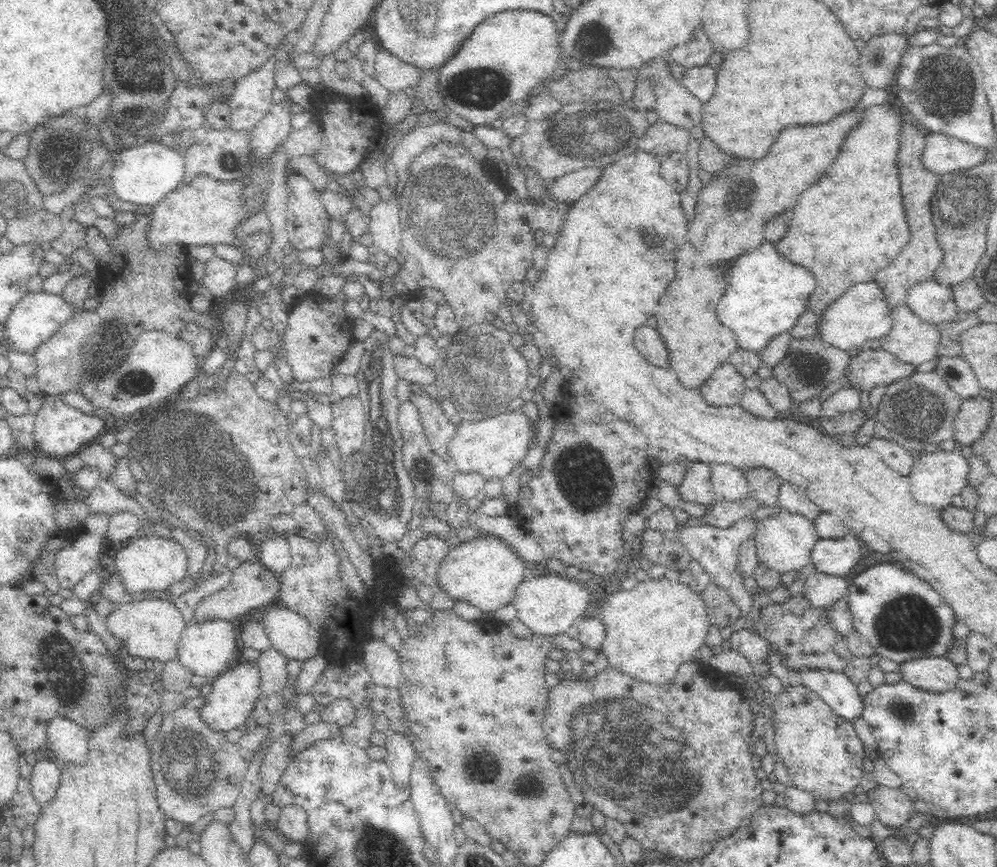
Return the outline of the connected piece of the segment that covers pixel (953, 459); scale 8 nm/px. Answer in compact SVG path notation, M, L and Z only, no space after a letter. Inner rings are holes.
M956 445L954 450L938 448L935 452L918 453L910 474L911 490L921 504L931 505L936 509L944 510L946 507L951 506L952 498L960 495L962 489L970 484L970 474L970 460L964 456L959 445Z

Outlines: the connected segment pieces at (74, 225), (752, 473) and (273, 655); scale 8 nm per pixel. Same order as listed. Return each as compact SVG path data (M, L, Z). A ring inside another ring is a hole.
M68 203L55 215L62 223L63 231L58 238L52 241L51 248L65 256L72 255L78 246L85 247L86 244L84 240L86 228L78 223L74 208L74 204Z
M758 466L745 470L749 496L756 498L761 506L774 506L777 503L783 481L770 468Z
M272 646L260 651L256 662L262 671L262 689L264 697L271 692L282 690L287 684L290 674L286 669L289 658L278 648Z

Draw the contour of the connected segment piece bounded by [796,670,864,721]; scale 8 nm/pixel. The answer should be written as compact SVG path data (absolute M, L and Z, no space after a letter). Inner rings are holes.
M806 670L796 678L822 695L842 718L856 721L862 716L864 697L844 671Z

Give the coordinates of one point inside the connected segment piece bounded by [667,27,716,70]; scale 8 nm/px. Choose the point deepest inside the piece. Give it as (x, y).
(697, 52)

